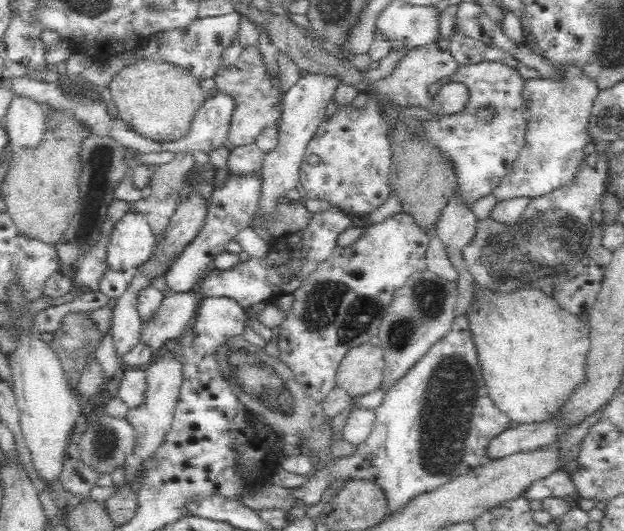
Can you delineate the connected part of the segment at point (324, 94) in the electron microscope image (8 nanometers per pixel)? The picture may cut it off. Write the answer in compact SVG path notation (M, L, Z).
M308 73L306 76L302 76L298 82L296 82L296 84L288 90L288 92L283 94L283 112L277 126L279 130L279 140L276 148L273 148L270 152L265 153L263 158L261 171L264 184L262 184L262 196L257 212L262 212L263 214L266 214L266 212L272 212L277 199L282 196L284 197L288 191L296 188L299 183L299 168L300 164L302 164L302 158L304 158L306 146L308 146L308 142L312 140L312 137L318 130L318 127L320 127L320 124L325 122L326 108L333 99L336 88L338 88L340 84L343 83L338 77Z

